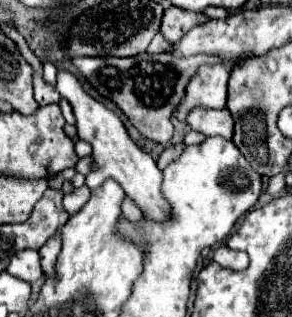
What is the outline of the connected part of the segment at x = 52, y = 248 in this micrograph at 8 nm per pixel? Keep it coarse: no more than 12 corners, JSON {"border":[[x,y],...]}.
{"border":[[60,231],[40,249],[46,277],[54,275],[60,253]]}

